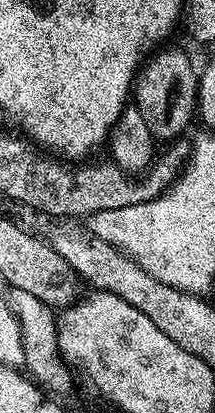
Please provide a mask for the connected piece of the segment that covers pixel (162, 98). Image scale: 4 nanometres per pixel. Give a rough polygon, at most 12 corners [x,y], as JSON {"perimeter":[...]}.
{"perimeter":[[166,45],[139,66],[133,106],[158,141],[196,119],[199,72]]}

